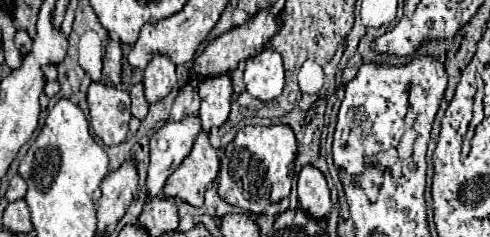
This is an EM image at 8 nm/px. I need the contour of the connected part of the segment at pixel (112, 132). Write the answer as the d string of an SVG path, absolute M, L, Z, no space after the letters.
M92 83L88 87L90 125L94 135L104 145L120 145L128 139L130 121L130 95L122 89L104 83Z

